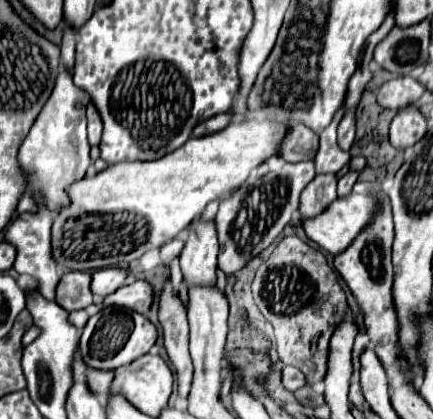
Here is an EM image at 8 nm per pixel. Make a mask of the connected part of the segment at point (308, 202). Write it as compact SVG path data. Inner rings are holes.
M317 174L301 194L301 218L317 216L337 198L337 174Z

